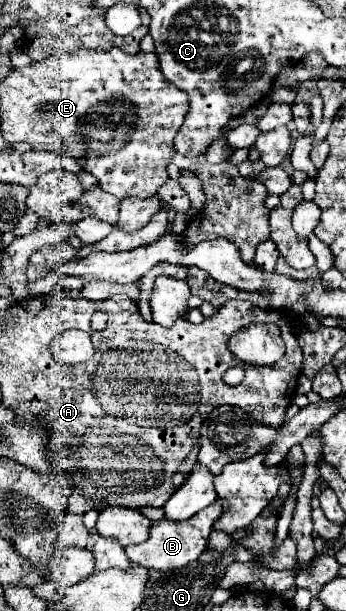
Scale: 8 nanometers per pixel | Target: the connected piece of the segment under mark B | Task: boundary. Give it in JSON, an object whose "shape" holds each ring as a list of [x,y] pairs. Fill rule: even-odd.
{"shape":[[[215,501],[215,503],[211,503],[211,507],[205,507],[203,511],[199,511],[197,515],[193,515],[191,519],[187,519],[183,523],[171,523],[169,519],[155,521],[153,527],[151,527],[151,535],[145,543],[131,545],[131,547],[125,549],[127,557],[129,557],[131,563],[147,567],[147,569],[179,569],[179,567],[185,567],[191,561],[199,559],[199,555],[207,547],[211,527],[221,517],[221,513],[223,513],[221,501]]]}

